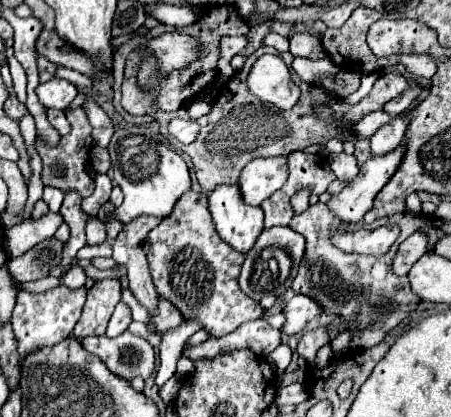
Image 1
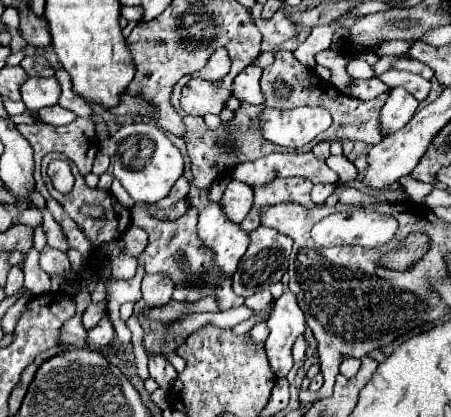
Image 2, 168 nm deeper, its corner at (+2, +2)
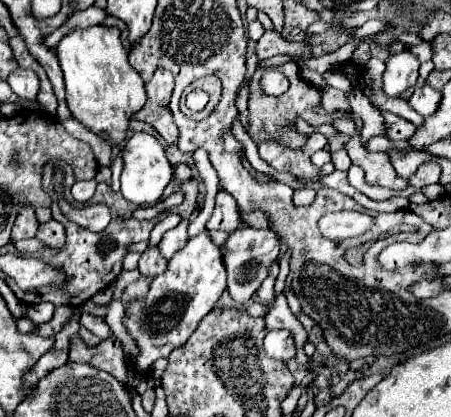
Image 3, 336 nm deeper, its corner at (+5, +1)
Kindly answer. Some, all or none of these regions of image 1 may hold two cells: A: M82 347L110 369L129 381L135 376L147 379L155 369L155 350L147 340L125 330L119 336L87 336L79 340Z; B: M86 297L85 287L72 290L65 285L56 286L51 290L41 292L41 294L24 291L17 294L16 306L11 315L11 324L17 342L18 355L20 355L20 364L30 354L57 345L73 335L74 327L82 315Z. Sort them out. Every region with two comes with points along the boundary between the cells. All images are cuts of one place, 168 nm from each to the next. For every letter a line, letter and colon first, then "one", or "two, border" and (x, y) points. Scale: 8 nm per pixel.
A: one
B: one

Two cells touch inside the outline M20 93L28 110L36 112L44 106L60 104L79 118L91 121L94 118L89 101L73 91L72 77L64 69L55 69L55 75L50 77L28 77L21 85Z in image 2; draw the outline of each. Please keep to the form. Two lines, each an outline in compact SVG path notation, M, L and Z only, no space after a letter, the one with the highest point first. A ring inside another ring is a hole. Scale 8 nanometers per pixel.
M55 69L57 83L61 86L60 106L74 112L79 118L86 118L92 121L95 112L90 107L89 101L73 91L72 77L64 69Z
M56 76L28 77L20 87L21 101L27 109L38 111L44 106L59 104L61 86L57 83Z

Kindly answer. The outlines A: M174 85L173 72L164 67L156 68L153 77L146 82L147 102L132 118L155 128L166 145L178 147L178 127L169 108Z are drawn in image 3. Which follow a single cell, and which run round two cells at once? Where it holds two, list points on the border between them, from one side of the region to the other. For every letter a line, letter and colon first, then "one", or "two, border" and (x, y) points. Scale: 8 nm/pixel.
A: one

